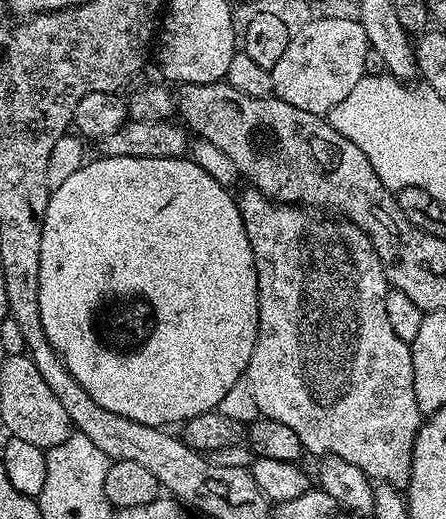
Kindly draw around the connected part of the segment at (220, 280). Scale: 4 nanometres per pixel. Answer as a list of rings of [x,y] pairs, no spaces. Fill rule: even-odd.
[[[101,156],[96,159],[75,170],[63,186],[52,189],[49,198],[39,258],[39,314],[43,318],[43,330],[47,330],[51,346],[55,346],[67,370],[71,370],[75,382],[79,382],[103,410],[156,428],[173,426],[169,424],[181,426],[199,414],[216,410],[227,390],[249,371],[251,350],[255,350],[257,337],[257,271],[245,223],[234,193],[229,193],[232,191],[226,185],[215,182],[192,158]]]

